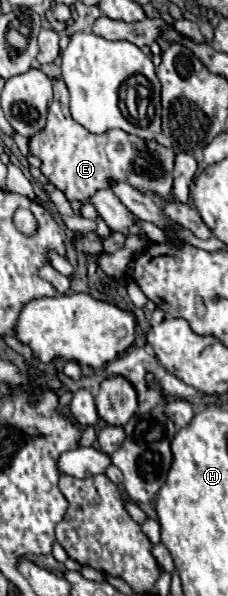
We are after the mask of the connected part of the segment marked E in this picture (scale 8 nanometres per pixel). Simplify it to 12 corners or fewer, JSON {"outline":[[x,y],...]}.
{"outline":[[68,89],[54,101],[30,153],[68,201],[88,201],[110,179],[172,197],[136,173],[138,137],[88,133],[70,117]]}

